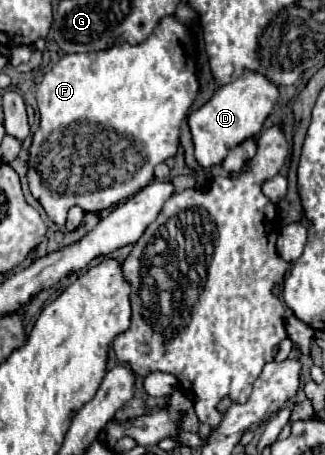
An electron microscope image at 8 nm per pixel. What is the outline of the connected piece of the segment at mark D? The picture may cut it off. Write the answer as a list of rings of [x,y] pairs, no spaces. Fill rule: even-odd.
[[[244,71],[244,75],[232,83],[218,87],[212,99],[188,117],[188,127],[194,141],[194,157],[198,165],[204,169],[216,167],[226,159],[230,149],[244,143],[246,139],[256,137],[266,117],[272,113],[276,99],[278,87],[274,83],[268,83],[264,75],[256,75],[252,71]]]

